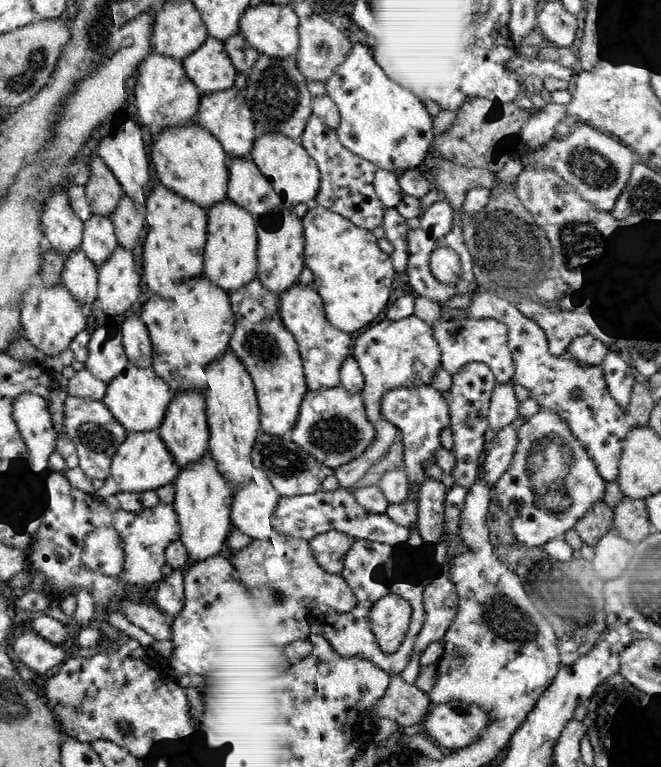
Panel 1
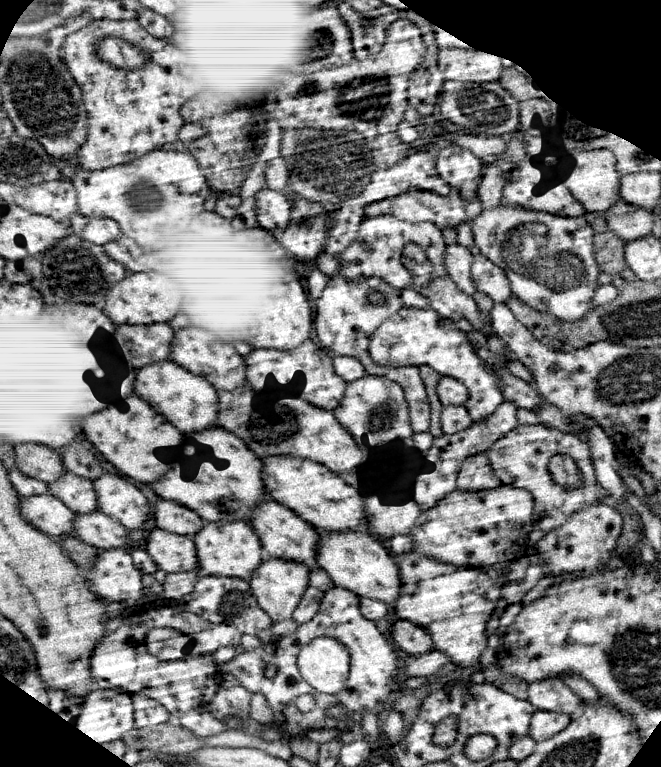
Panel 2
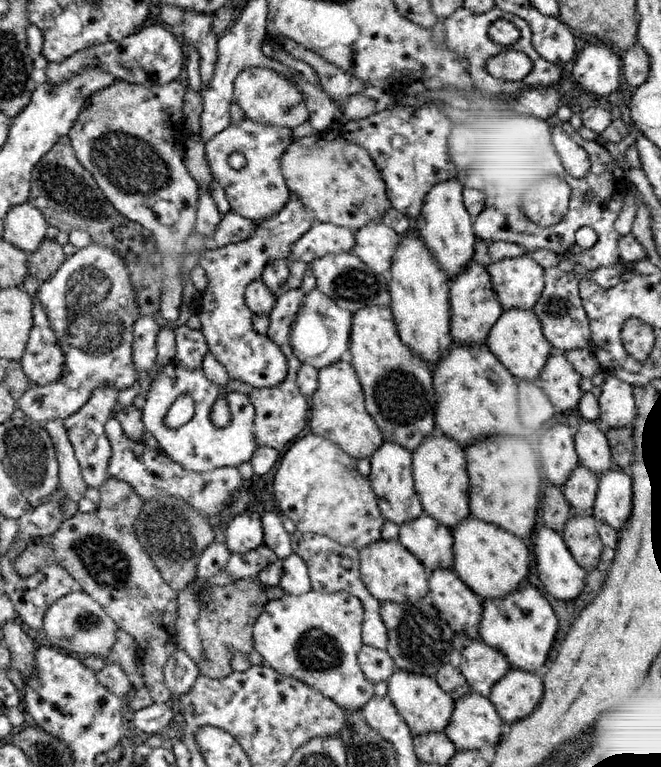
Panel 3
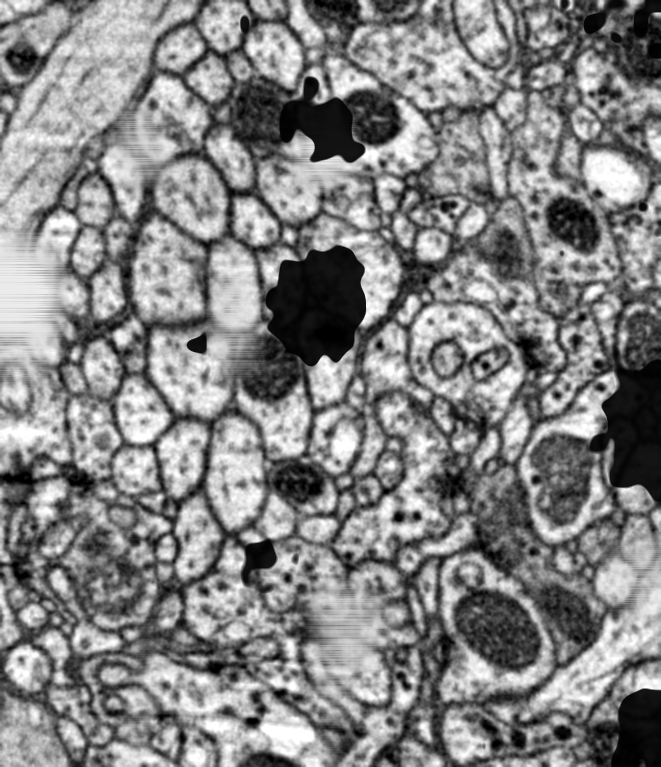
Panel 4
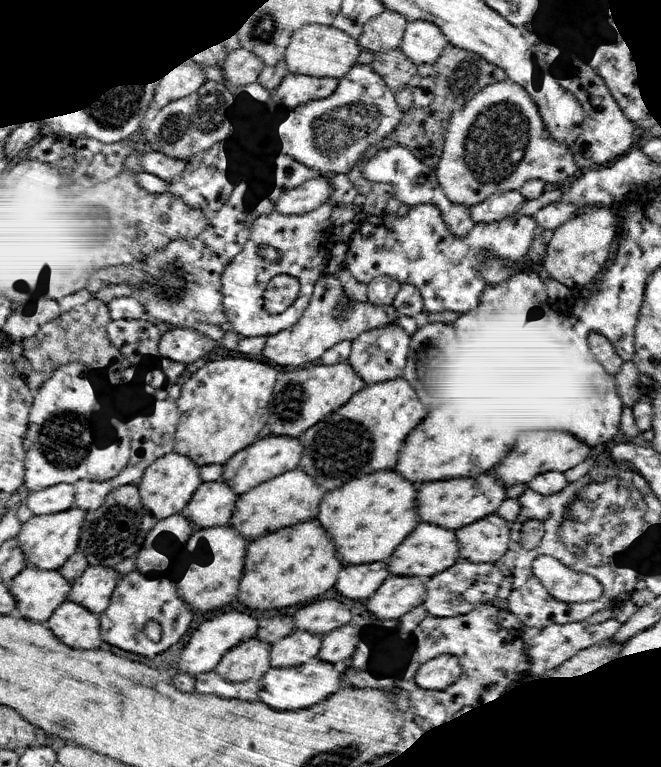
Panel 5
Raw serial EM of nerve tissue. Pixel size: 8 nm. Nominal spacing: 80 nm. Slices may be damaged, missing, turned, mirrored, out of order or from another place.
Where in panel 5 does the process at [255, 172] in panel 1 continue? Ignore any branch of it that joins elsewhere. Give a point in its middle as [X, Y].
[213, 502]

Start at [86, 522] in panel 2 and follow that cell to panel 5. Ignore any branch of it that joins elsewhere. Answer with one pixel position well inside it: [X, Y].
[338, 645]

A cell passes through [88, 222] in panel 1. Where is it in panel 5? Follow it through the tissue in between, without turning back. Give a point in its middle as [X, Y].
[301, 646]

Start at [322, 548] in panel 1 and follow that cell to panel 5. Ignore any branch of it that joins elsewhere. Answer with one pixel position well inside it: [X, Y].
[418, 246]

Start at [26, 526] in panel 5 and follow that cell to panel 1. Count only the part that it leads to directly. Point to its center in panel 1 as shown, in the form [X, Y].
[275, 30]

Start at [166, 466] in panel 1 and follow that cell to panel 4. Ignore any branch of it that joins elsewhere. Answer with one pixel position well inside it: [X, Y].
[134, 472]

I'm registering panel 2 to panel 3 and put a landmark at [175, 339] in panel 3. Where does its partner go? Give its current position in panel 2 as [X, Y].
[468, 297]

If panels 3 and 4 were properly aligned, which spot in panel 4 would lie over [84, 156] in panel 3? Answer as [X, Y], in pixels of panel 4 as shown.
[546, 645]

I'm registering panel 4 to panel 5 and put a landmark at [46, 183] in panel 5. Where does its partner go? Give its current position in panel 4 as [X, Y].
[623, 191]

